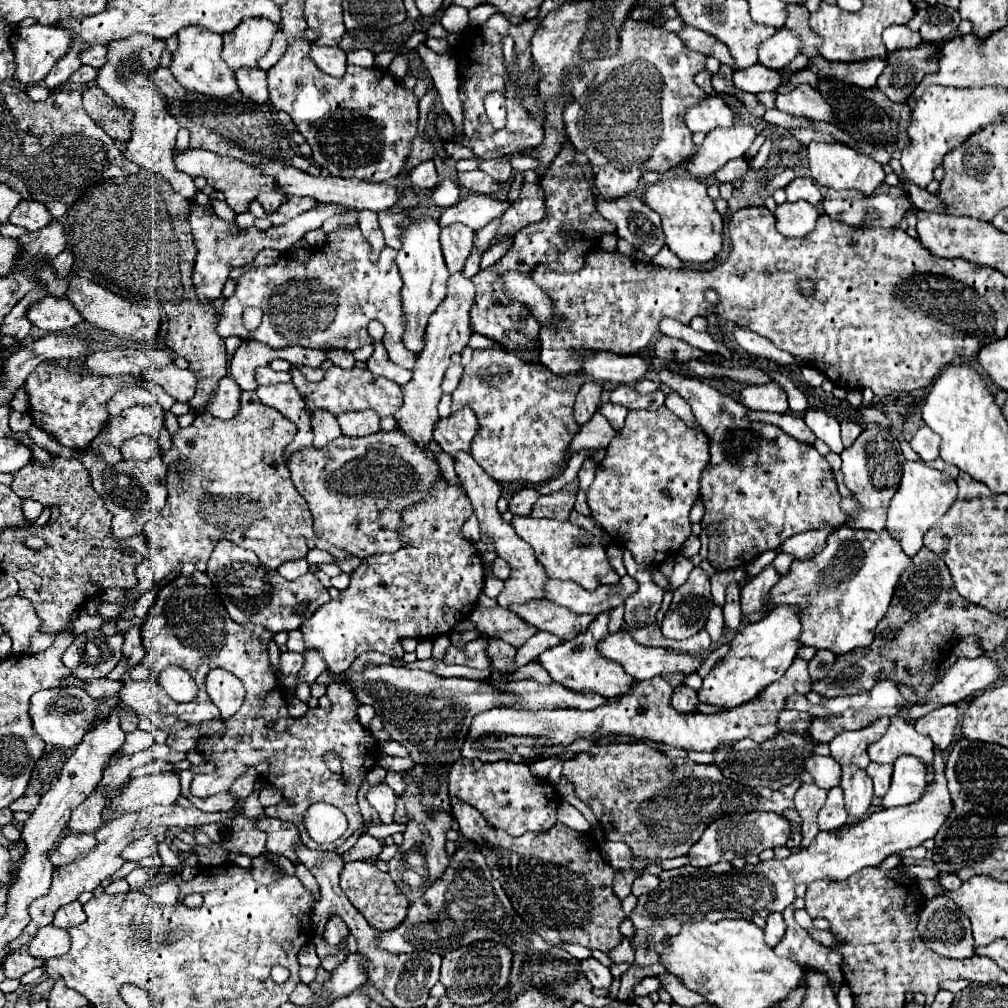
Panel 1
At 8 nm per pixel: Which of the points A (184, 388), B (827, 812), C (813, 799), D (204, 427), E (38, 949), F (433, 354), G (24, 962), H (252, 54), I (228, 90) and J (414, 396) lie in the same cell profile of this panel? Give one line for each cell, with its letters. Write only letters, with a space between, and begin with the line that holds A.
A
B
C
D
E
F J
G
H
I

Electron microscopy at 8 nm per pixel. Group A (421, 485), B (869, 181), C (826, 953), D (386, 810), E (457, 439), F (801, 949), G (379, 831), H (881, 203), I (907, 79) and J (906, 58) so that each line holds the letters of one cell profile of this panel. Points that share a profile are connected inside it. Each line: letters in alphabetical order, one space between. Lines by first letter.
A
B
C F
D
E
G
H
I J

